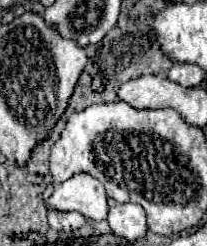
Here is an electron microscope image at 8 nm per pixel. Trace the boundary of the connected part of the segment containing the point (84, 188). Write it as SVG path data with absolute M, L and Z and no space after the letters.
M79 173L57 183L53 195L45 199L45 207L55 211L77 211L93 221L106 220L109 211L103 183L87 173Z

